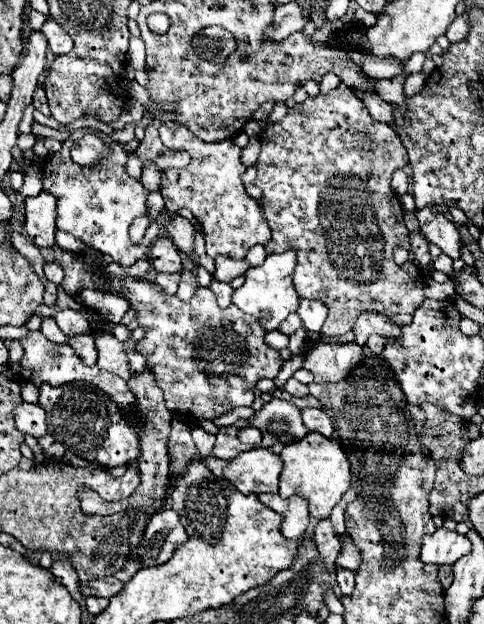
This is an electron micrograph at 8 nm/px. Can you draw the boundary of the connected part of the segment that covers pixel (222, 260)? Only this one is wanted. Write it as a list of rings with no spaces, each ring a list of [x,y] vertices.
[[[216,257],[214,259],[216,261],[216,269],[214,269],[214,273],[212,273],[212,277],[214,279],[220,279],[220,281],[224,281],[224,283],[228,283],[228,281],[232,281],[234,277],[238,277],[238,275],[244,275],[246,271],[248,271],[248,263],[246,261],[236,261],[236,259],[230,259],[230,257]]]

